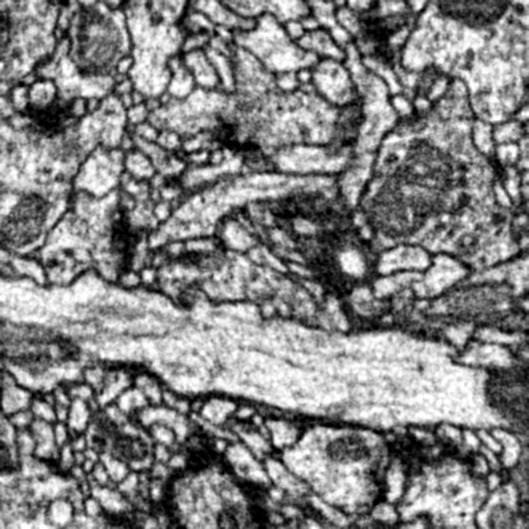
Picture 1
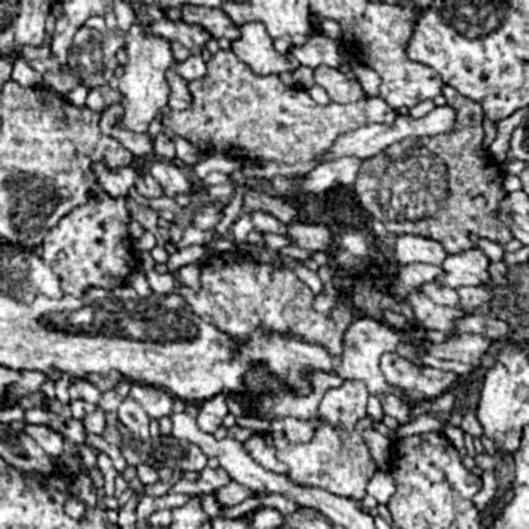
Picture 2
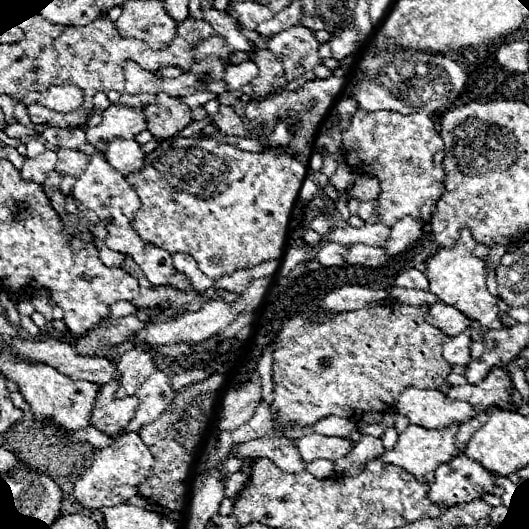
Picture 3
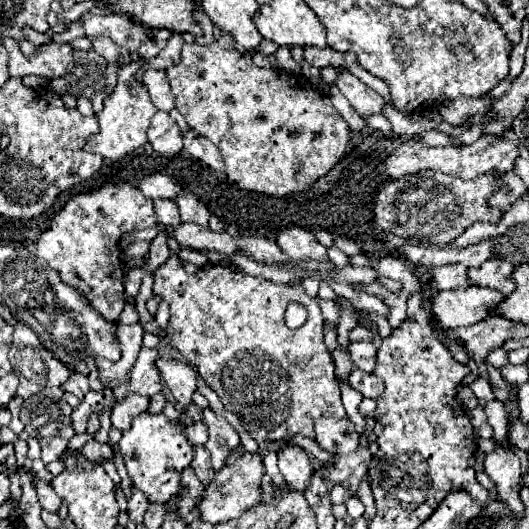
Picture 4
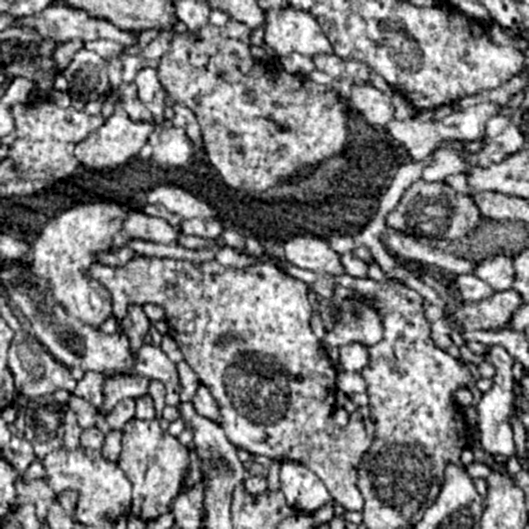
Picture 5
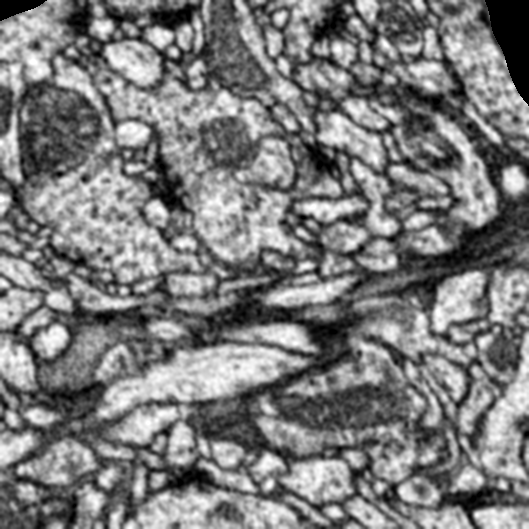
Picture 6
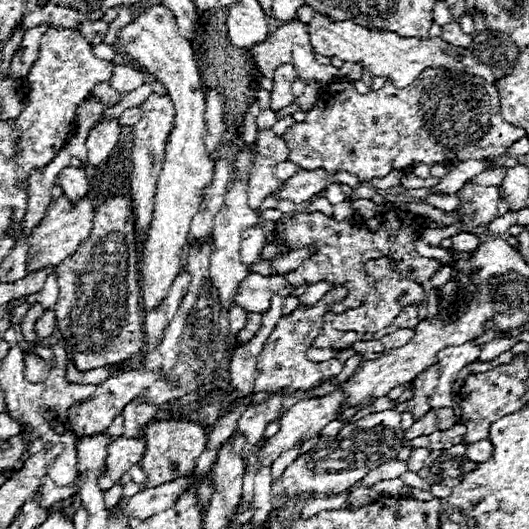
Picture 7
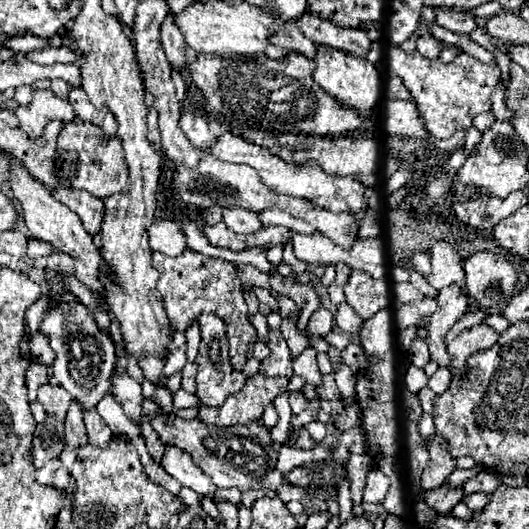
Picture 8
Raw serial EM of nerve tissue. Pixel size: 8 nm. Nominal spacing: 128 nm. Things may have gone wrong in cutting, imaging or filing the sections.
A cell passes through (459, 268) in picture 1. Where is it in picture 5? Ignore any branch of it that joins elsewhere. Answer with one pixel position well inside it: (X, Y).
(498, 271)

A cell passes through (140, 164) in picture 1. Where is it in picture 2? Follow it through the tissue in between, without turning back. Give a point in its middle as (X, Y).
(148, 188)

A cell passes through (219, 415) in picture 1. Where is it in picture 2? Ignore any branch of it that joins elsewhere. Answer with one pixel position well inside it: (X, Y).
(210, 414)

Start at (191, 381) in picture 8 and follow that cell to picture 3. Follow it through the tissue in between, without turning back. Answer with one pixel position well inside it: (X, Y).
(166, 116)

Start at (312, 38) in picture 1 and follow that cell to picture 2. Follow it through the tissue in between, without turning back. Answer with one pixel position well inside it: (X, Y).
(322, 50)

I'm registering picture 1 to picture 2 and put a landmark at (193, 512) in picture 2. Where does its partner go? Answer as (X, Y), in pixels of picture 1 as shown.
(195, 497)

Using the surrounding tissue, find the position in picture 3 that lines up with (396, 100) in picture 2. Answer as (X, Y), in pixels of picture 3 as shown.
(272, 472)

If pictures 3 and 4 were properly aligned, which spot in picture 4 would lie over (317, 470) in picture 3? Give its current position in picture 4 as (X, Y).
(366, 72)

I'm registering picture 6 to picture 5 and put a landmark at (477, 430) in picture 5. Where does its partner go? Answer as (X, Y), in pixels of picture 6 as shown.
(2, 205)

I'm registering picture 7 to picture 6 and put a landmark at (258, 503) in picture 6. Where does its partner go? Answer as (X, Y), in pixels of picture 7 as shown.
(42, 173)

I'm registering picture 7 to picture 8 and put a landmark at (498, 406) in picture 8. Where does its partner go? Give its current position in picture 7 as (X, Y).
(374, 3)

